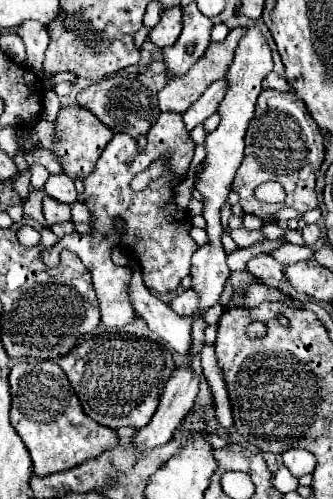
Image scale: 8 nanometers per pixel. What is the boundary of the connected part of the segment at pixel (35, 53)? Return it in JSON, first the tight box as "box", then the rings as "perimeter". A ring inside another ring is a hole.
{"box":[18,20,50,76],"perimeter":[[[28,20],[26,24],[18,26],[18,36],[24,40],[24,46],[26,46],[28,68],[36,76],[40,76],[40,72],[42,72],[42,54],[50,44],[48,30],[42,24],[38,24],[34,20]]]}

